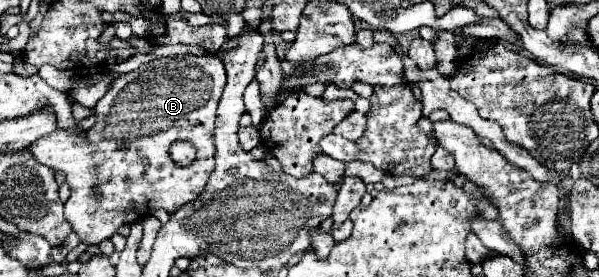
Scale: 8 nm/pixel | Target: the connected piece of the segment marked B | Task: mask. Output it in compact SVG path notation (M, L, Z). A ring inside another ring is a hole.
M186 54L155 59L142 64L140 70L124 74L120 76L120 80L115 80L108 94L96 104L96 124L88 130L86 138L68 134L64 130L54 130L54 134L48 134L46 138L40 138L32 146L28 146L38 162L66 174L66 182L70 184L72 194L64 204L64 214L66 220L72 224L72 230L82 238L82 242L100 244L102 240L112 238L114 232L124 224L138 222L158 208L174 214L180 206L200 196L215 169L213 131L219 100L226 82L223 62L217 56ZM176 140L188 140L196 144L196 160L186 168L180 168L170 160L168 148Z

